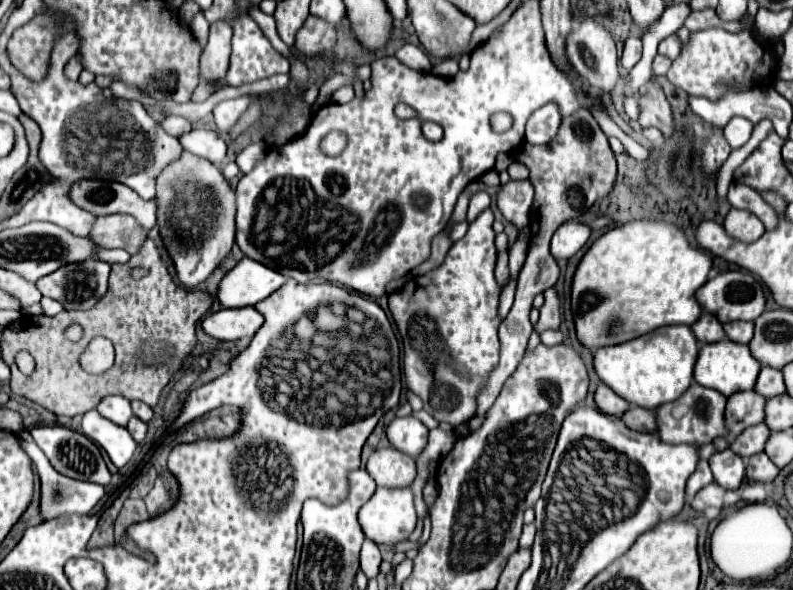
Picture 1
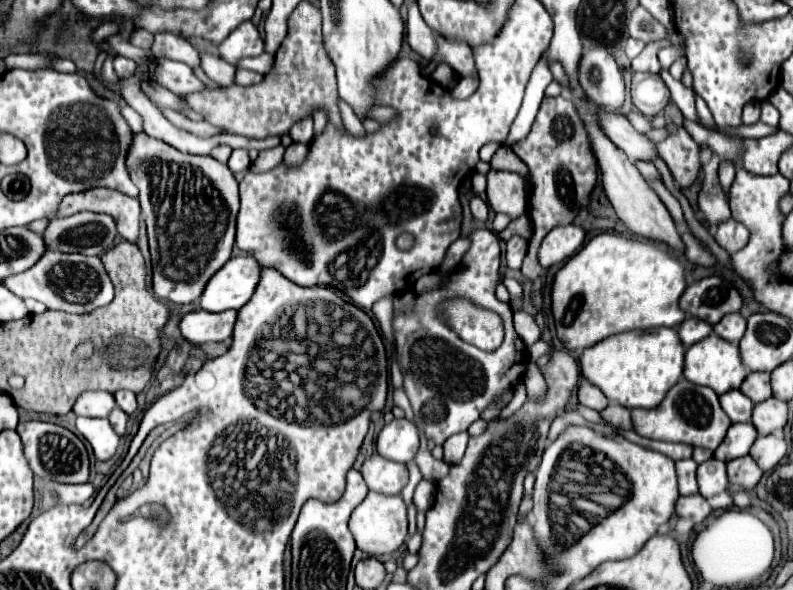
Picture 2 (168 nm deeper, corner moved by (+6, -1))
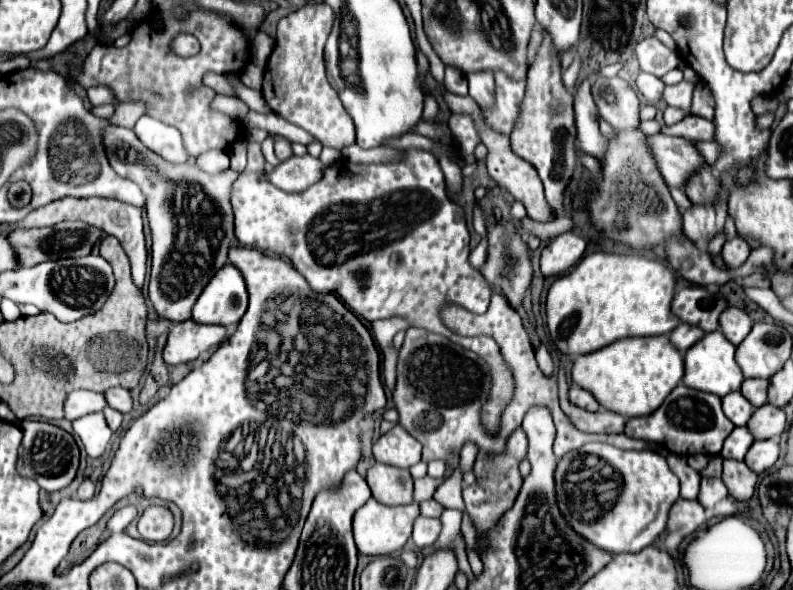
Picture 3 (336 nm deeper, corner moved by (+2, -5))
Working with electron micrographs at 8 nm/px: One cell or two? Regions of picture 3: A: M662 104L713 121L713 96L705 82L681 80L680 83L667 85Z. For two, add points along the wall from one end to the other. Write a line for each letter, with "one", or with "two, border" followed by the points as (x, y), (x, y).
A: two, border (697, 82), (692, 93), (691, 113)

